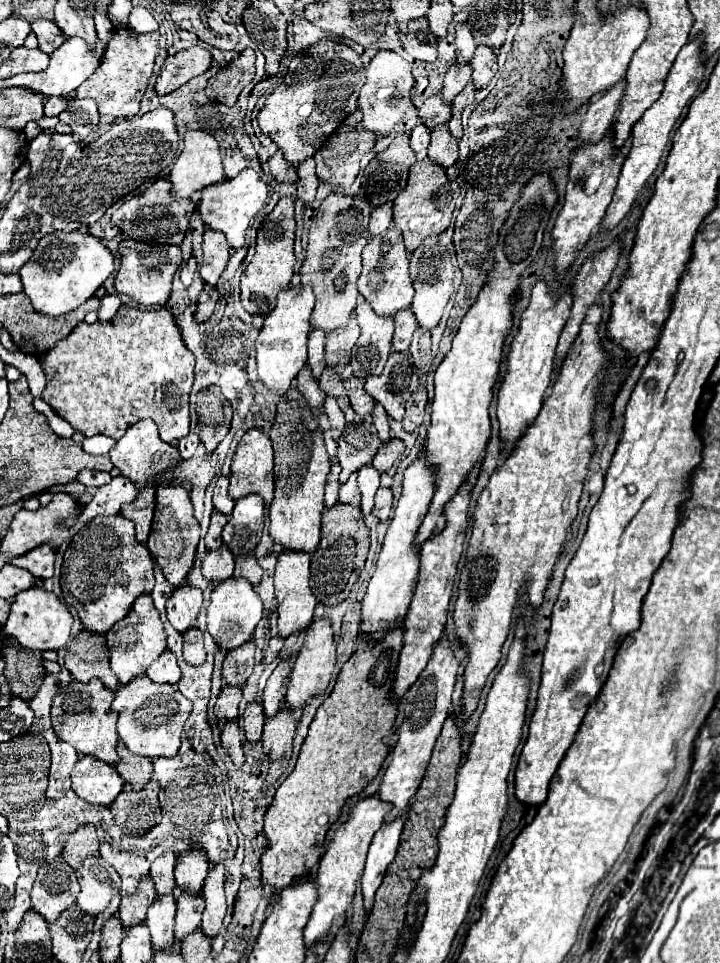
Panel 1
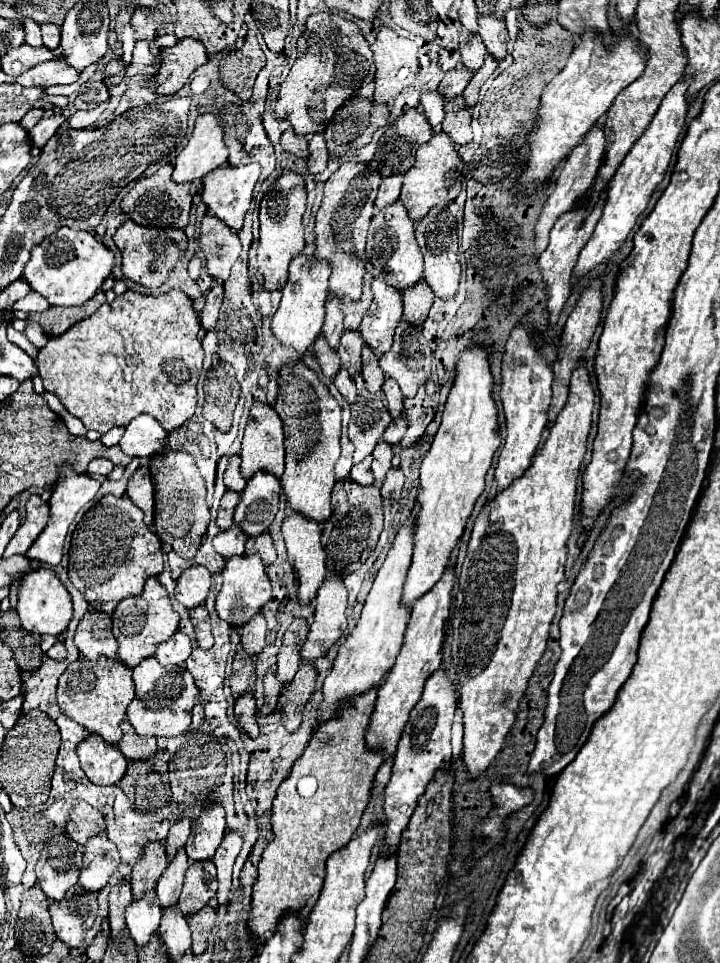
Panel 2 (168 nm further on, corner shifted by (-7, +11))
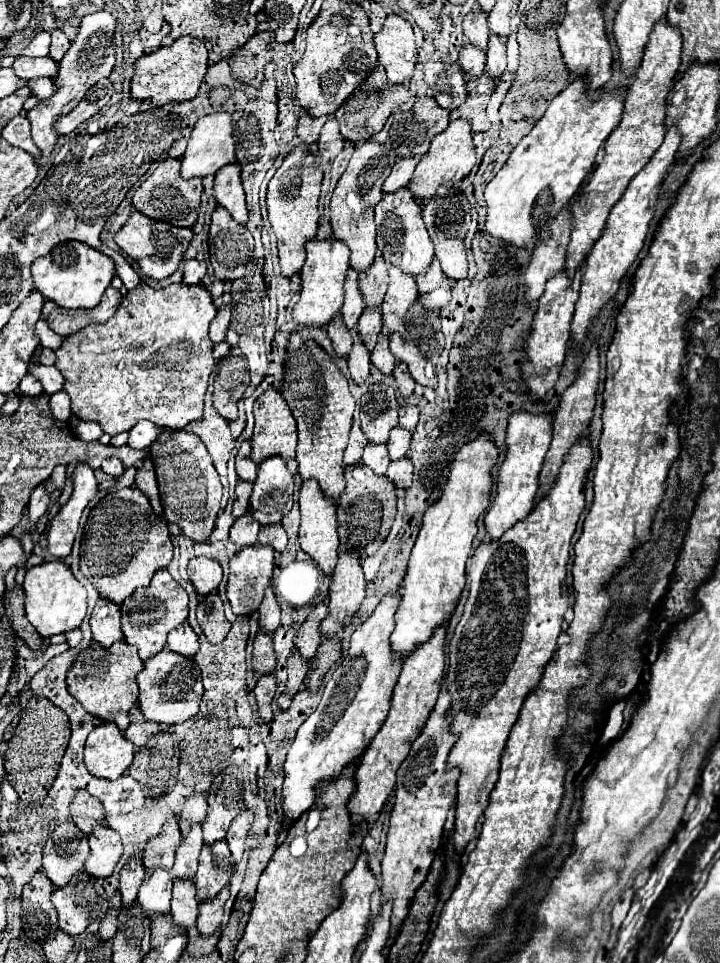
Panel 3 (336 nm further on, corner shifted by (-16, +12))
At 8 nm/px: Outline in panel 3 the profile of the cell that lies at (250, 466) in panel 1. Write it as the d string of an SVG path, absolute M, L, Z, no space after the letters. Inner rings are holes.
M268 389L254 403L254 435L252 455L254 463L262 463L272 455L280 455L286 461L296 455L296 421L280 391Z

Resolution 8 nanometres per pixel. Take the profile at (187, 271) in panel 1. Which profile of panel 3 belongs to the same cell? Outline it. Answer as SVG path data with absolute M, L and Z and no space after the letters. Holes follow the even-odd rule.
M190 259L186 261L186 267L184 267L184 277L182 281L186 285L196 285L200 283L200 279L206 275L206 263L204 261L198 261L198 259Z

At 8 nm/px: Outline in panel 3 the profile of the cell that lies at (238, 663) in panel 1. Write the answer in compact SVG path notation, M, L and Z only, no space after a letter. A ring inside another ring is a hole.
M272 587L266 589L266 595L264 595L264 601L260 605L260 623L264 625L264 629L268 633L274 633L278 623L280 623L280 607L276 603L276 597L274 597L274 591Z

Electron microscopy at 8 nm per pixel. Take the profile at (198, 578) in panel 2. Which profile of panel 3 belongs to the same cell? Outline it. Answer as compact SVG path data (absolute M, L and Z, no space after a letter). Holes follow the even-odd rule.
M194 557L188 563L188 575L194 583L194 589L198 595L208 595L218 589L222 581L222 567L216 563L216 559L208 557Z

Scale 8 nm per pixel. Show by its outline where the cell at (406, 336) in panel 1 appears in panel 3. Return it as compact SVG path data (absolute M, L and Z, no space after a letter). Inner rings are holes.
M434 259L430 267L416 277L420 297L418 301L428 309L442 309L450 303L450 281L442 273L440 263Z

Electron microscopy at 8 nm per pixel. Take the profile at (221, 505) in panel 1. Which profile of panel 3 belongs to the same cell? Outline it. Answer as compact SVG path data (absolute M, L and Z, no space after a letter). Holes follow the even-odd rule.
M242 441L240 449L236 453L238 477L244 479L244 481L254 481L256 479L256 469L258 469L258 465L250 459L250 441Z

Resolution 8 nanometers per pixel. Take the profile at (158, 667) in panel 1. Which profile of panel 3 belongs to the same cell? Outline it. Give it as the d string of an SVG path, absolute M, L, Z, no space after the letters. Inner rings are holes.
M182 623L180 627L172 629L168 633L168 649L180 655L196 655L198 651L198 635L194 633L194 629L188 623Z

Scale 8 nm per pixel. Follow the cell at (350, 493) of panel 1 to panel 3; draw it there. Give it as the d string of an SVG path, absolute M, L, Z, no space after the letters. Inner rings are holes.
M368 443L362 453L362 463L368 465L376 475L386 475L386 469L390 465L390 457L384 443Z

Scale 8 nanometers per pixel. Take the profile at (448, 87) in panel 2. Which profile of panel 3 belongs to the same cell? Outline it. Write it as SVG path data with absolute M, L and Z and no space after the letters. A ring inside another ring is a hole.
M466 45L466 47L462 47L458 61L464 67L466 77L480 75L486 69L486 51L482 51L476 45Z

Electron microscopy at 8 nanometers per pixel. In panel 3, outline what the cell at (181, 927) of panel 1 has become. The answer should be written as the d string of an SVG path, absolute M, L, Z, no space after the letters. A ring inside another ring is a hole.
M226 841L214 845L204 845L200 853L200 865L196 871L196 897L198 901L212 899L222 887L228 885L232 877L232 857Z

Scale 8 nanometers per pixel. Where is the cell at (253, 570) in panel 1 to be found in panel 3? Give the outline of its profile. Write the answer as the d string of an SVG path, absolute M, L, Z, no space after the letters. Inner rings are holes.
M274 523L274 525L264 525L260 529L260 535L258 535L258 543L270 543L278 553L282 553L286 549L286 543L288 543L288 537L286 537L286 531L280 523Z

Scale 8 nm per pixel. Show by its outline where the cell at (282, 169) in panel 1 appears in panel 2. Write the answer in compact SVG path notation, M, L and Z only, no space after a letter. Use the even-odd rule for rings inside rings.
M289 128L287 132L283 132L281 136L281 148L289 154L295 154L297 158L307 158L307 138L305 136L295 136L295 132Z

